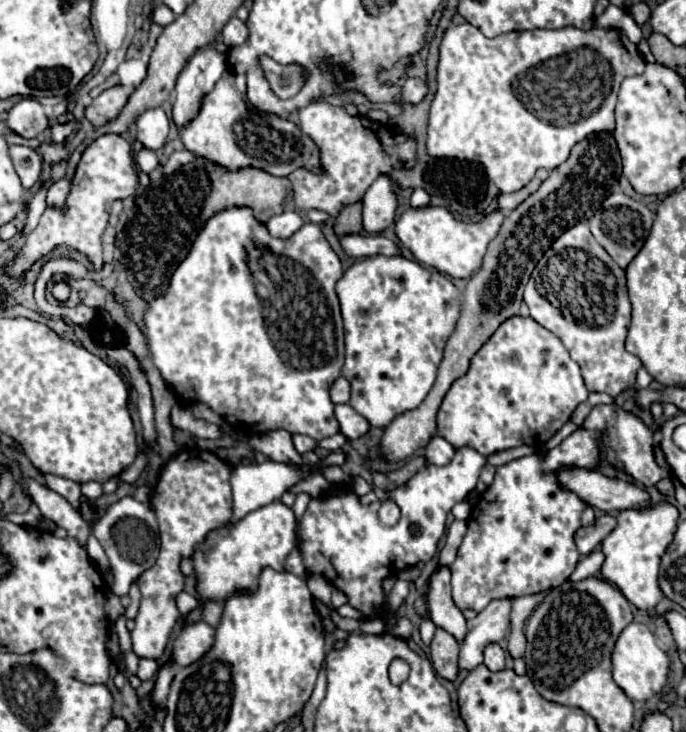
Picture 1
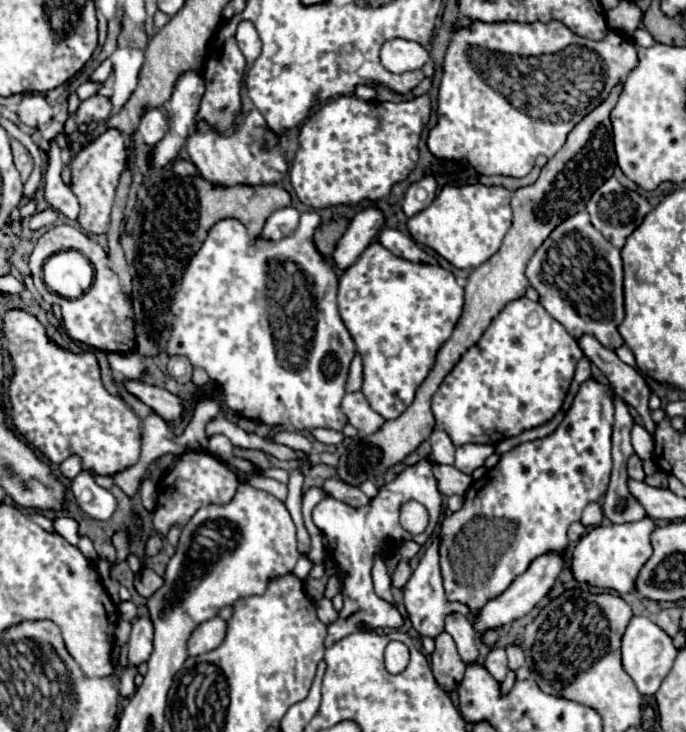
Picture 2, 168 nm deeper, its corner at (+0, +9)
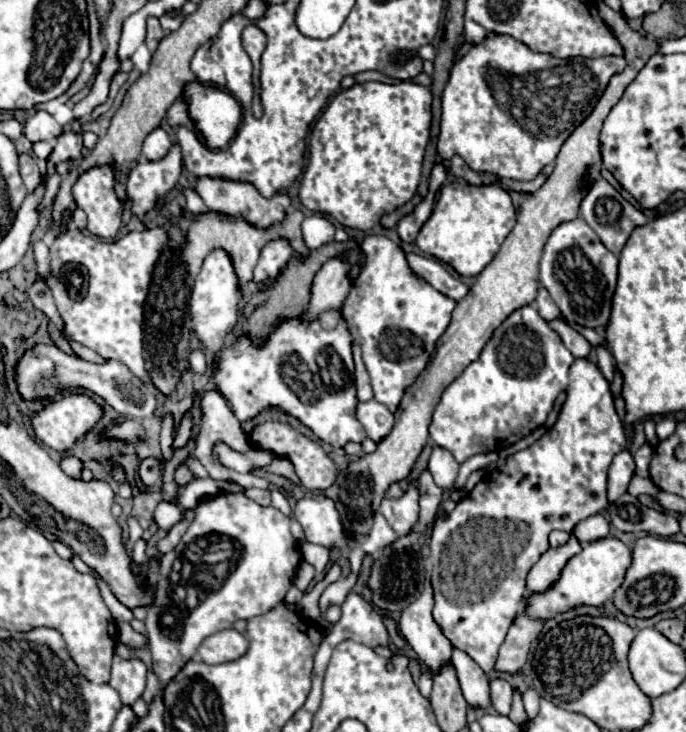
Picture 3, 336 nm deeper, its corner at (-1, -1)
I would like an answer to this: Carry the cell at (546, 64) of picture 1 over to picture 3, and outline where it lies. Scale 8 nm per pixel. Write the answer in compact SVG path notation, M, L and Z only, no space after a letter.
M489 34L483 42L475 44L461 60L453 64L443 90L441 134L437 142L437 152L443 162L449 162L455 154L459 154L475 172L487 172L497 178L521 182L533 180L543 166L553 164L569 134L593 112L611 76L623 72L625 68L623 56L571 58L571 70L557 76L557 66L565 62L567 60L551 54L533 52L529 46L507 34Z

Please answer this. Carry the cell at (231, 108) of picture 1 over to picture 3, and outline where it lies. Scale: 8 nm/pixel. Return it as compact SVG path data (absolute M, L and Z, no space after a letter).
M201 176L197 178L197 186L195 190L199 192L199 196L203 198L203 202L207 204L209 210L215 210L215 212L221 212L221 214L229 214L229 216L241 216L245 218L247 222L259 226L259 228L267 228L271 226L273 222L279 222L283 220L287 208L291 206L291 200L289 196L285 194L273 194L271 198L265 198L259 194L259 190L249 184L249 182L237 182L237 180L225 180L225 178L211 178L211 176Z

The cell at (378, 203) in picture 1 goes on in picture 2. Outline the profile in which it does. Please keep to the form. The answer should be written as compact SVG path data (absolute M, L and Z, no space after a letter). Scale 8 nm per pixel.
M372 206L360 210L348 224L344 236L336 242L336 250L332 256L334 266L338 270L348 270L366 250L366 246L378 236L382 224L384 224L384 214L380 210Z

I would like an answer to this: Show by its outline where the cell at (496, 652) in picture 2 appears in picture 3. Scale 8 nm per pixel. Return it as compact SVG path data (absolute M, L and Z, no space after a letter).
M495 678L491 682L491 704L495 706L495 710L499 714L509 714L511 708L511 696L513 696L513 688L507 680L503 678Z

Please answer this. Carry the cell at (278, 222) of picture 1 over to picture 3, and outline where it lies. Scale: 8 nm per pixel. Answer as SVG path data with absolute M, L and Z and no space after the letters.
M277 238L267 242L255 266L255 280L265 282L269 278L275 278L281 272L281 268L289 262L291 254L293 254L293 248L287 238Z

